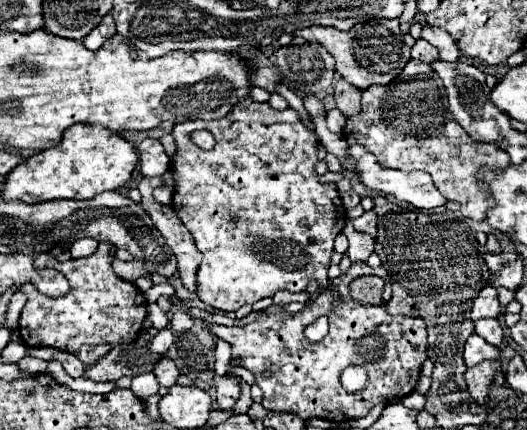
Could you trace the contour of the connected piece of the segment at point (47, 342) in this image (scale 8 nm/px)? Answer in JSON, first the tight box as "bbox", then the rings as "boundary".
{"bbox":[19,243,147,367],"boundary":[[[99,243],[97,251],[85,259],[57,261],[49,253],[35,255],[39,269],[57,269],[69,281],[69,291],[63,297],[47,297],[31,285],[23,285],[27,291],[27,305],[21,311],[19,335],[27,347],[53,347],[73,353],[85,367],[97,363],[107,351],[121,343],[133,343],[147,317],[147,299],[131,283],[117,277],[111,269],[117,247],[111,243]]]}

